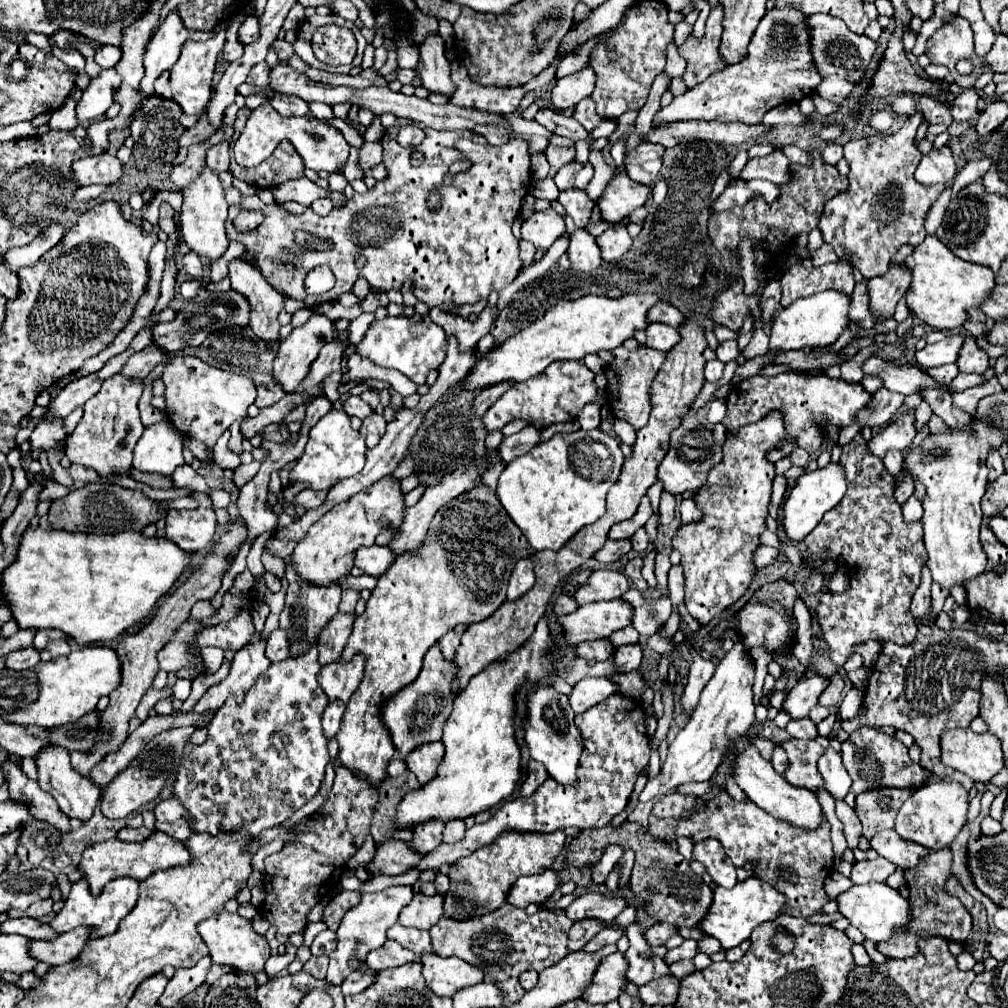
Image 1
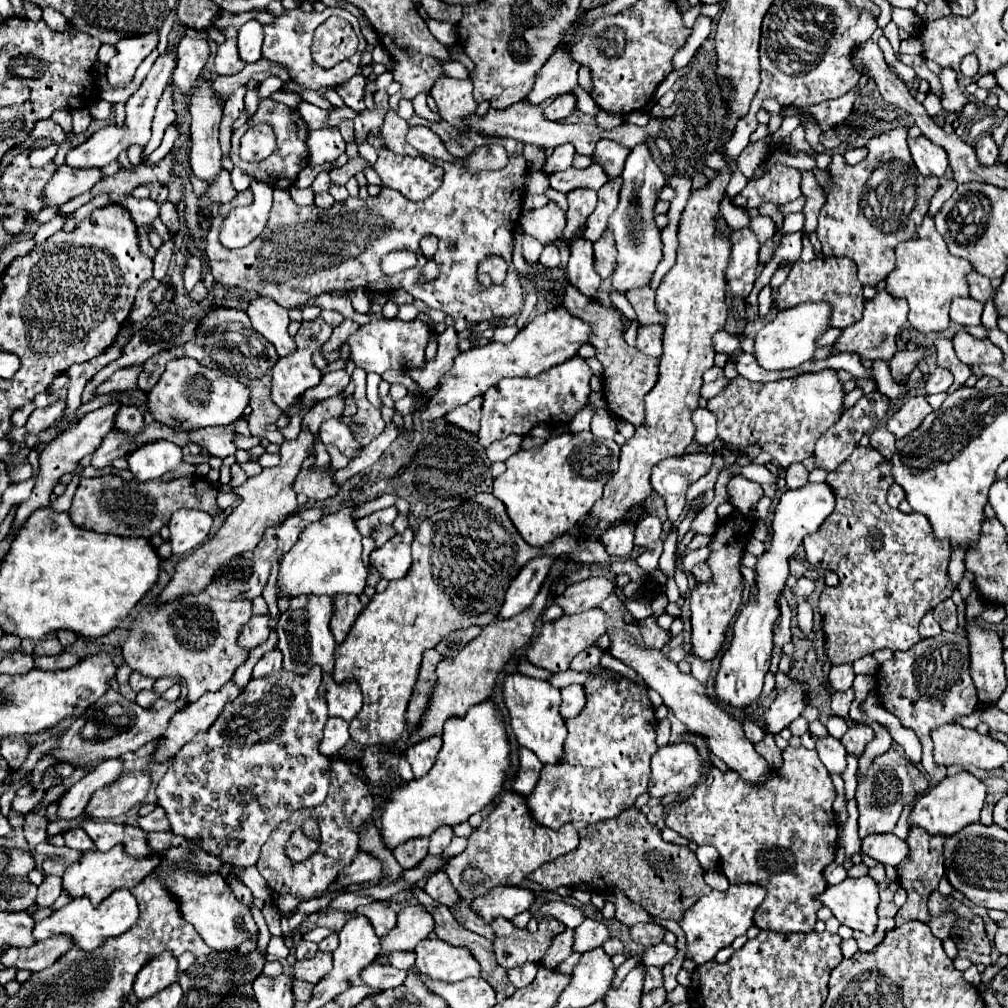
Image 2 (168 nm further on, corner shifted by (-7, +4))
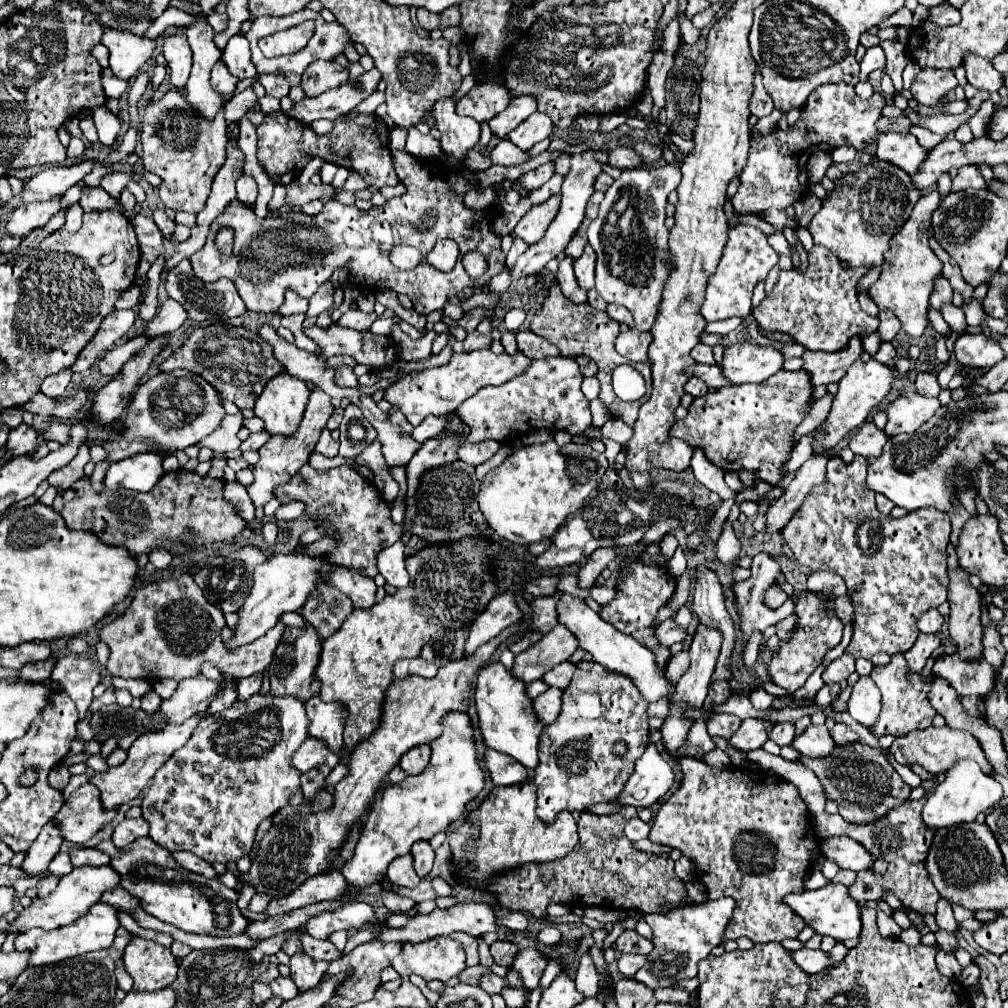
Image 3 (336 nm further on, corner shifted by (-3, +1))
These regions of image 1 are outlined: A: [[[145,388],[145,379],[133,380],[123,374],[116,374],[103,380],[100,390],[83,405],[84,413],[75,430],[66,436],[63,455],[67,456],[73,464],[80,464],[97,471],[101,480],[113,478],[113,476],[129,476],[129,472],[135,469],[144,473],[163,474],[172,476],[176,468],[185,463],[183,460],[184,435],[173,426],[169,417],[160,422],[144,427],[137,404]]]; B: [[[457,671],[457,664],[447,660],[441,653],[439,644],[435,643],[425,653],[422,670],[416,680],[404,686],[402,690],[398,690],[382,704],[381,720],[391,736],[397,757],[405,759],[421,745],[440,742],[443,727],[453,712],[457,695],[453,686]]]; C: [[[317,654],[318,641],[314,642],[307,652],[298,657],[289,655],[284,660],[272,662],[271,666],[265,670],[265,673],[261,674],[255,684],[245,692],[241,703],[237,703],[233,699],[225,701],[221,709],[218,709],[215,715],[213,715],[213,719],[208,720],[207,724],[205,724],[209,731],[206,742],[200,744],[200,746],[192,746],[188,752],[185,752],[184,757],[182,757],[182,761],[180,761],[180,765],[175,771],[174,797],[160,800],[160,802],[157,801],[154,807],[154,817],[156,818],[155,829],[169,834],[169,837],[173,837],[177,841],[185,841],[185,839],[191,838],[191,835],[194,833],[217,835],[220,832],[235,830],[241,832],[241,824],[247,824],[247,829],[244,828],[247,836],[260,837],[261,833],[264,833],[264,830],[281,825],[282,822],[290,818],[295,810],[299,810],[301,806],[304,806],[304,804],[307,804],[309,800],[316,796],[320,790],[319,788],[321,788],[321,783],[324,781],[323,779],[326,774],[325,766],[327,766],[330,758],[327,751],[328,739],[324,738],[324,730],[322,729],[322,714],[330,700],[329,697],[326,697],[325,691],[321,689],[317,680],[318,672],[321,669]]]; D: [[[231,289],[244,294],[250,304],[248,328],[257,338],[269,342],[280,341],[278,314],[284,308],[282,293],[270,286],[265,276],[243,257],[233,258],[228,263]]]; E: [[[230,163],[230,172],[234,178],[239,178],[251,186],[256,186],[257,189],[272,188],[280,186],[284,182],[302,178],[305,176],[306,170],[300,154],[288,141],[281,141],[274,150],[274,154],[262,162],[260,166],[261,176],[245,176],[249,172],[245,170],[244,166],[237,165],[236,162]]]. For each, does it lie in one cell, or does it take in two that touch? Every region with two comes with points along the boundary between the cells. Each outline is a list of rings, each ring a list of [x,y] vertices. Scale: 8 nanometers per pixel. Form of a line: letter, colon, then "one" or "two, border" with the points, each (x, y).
A: two, border (145, 427), (133, 449), (132, 466), (134, 468)
B: one
C: two, border (174, 797), (189, 815), (191, 827), (195, 832)
D: one
E: one

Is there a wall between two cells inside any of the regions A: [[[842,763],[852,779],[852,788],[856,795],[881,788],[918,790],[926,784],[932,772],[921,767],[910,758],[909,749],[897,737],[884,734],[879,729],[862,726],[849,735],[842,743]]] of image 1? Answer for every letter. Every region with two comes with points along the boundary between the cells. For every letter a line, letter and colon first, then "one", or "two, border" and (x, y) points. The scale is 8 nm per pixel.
A: one

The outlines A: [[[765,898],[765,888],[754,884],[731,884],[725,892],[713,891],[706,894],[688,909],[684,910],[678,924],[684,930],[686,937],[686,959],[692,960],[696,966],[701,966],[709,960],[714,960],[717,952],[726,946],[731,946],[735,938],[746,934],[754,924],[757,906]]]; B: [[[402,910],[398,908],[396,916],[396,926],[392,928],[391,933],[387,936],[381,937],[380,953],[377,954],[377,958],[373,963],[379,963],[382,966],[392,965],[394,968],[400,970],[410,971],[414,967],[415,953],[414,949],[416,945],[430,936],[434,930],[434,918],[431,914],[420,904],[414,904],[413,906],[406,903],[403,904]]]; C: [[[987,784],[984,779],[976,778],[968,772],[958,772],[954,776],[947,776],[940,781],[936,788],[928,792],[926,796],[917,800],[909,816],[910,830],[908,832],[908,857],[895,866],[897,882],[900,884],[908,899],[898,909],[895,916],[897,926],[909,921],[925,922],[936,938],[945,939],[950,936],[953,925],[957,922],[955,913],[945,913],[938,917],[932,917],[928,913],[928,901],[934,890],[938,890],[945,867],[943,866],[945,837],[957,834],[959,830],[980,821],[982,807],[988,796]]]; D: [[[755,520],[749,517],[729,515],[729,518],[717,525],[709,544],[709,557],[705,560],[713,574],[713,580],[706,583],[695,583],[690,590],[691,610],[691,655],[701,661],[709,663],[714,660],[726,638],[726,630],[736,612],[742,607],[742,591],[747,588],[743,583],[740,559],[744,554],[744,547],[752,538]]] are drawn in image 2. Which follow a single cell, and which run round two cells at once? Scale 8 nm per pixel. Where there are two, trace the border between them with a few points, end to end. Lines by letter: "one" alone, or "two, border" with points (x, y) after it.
A: one
B: two, border (413, 951), (391, 952), (385, 957), (390, 963)
C: two, border (910, 825), (916, 824), (931, 835), (940, 834), (945, 836)
D: one

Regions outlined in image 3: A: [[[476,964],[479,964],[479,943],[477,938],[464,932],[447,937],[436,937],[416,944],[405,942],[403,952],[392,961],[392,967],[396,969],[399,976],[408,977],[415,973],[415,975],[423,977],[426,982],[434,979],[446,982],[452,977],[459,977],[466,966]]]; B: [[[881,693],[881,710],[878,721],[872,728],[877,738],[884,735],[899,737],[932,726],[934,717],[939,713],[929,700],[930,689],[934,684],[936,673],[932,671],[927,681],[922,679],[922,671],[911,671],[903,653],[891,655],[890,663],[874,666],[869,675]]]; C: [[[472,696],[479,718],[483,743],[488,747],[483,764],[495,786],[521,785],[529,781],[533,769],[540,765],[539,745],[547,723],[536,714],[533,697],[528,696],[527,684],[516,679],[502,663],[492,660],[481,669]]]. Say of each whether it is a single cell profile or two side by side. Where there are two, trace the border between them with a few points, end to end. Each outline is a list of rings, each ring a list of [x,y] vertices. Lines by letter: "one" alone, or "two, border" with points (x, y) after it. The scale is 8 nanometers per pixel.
A: two, border (450, 937), (456, 939), (464, 949), (467, 965)
B: one
C: two, border (488, 748), (494, 748), (510, 755), (531, 773)

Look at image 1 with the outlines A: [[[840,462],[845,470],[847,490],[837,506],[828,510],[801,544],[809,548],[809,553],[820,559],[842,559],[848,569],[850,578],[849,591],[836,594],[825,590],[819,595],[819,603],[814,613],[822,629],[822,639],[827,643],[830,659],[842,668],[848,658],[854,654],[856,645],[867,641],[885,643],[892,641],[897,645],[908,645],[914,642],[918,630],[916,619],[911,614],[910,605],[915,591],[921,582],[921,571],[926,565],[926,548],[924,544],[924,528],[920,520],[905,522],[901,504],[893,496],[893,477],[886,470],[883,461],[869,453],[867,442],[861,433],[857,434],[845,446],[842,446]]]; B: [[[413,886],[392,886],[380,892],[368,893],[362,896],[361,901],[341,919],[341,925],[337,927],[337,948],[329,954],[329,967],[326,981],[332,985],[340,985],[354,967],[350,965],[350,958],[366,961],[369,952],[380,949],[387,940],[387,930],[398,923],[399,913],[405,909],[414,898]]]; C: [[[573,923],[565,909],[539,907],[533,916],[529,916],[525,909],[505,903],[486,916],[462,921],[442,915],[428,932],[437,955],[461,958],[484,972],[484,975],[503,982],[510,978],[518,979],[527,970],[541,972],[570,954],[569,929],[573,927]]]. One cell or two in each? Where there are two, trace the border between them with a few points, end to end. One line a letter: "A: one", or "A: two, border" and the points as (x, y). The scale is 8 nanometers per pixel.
A: one
B: one
C: one

